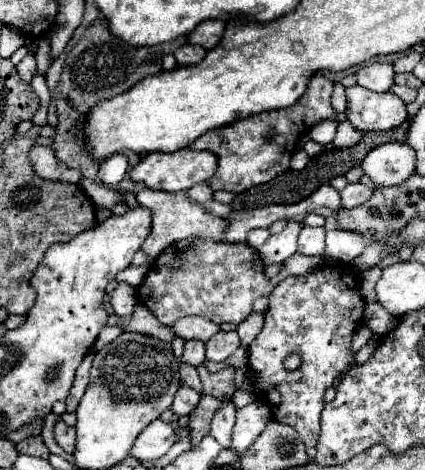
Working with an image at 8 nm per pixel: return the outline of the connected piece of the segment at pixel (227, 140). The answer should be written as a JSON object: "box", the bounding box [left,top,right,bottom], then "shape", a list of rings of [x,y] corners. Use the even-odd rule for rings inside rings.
{"box":[188,73,336,193],"shape":[[[316,73],[310,79],[306,93],[292,107],[250,115],[246,119],[238,119],[226,127],[212,129],[202,137],[198,137],[188,147],[206,149],[218,157],[218,169],[208,179],[208,185],[214,191],[222,189],[222,191],[242,193],[254,185],[268,183],[276,175],[284,173],[288,169],[290,157],[294,155],[294,147],[298,145],[300,135],[318,121],[336,117],[336,113],[330,107],[330,95],[332,95],[332,83]]]}

